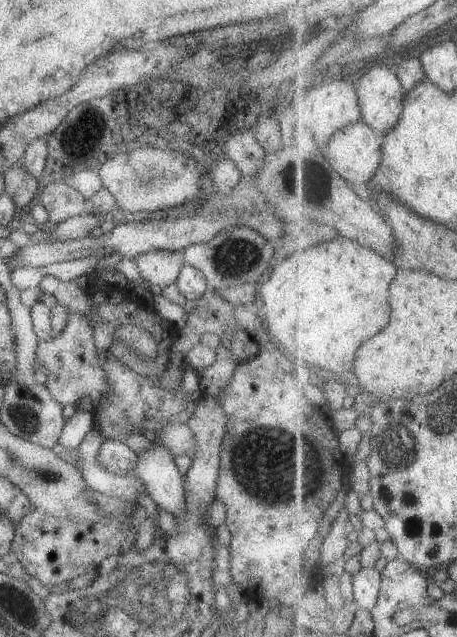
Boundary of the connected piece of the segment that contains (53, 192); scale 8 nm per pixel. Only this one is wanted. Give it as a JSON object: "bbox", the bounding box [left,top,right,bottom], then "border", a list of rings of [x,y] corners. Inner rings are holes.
{"bbox":[39,179,83,224],"border":[[[54,179],[43,186],[39,203],[47,211],[48,220],[58,224],[65,218],[82,214],[83,196],[65,180]]]}

